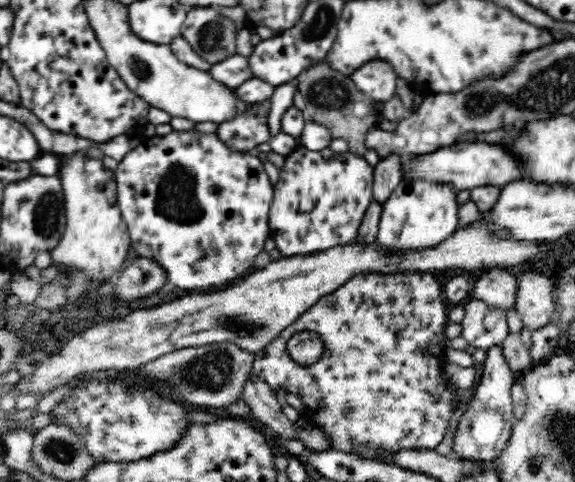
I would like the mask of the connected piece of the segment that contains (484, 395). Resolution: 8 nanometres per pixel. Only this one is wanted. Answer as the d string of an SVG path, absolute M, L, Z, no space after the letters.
M493 346L487 350L484 366L482 378L480 378L466 410L461 413L461 418L453 434L454 445L451 456L456 459L494 461L500 457L512 434L515 420L513 418L511 386L517 380L502 355L501 346Z

